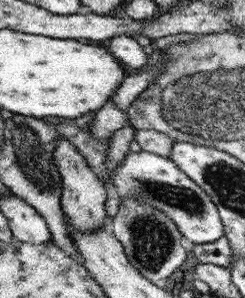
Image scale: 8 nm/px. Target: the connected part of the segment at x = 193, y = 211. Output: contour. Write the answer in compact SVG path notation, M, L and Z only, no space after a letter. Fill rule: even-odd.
M129 152L110 175L114 190L123 200L134 195L159 211L165 211L178 224L190 244L213 243L223 238L223 222L218 206L199 184L190 178L173 160L151 152Z

